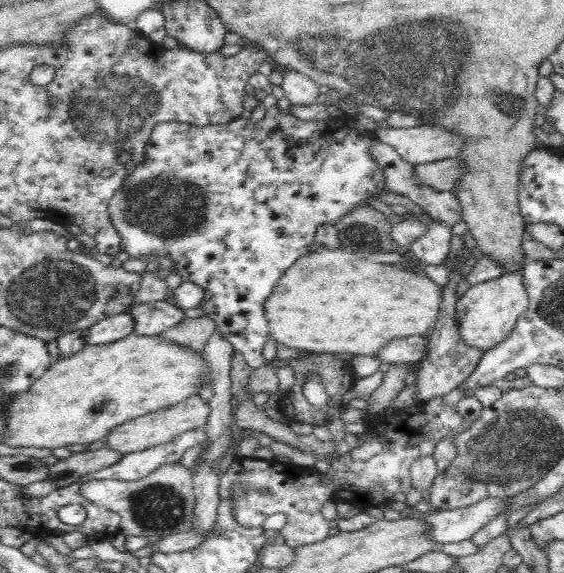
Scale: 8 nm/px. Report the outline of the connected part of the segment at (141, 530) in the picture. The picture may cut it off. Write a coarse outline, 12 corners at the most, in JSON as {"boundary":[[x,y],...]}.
{"boundary":[[169,462],[137,481],[81,494],[153,544],[192,531],[193,468]]}

